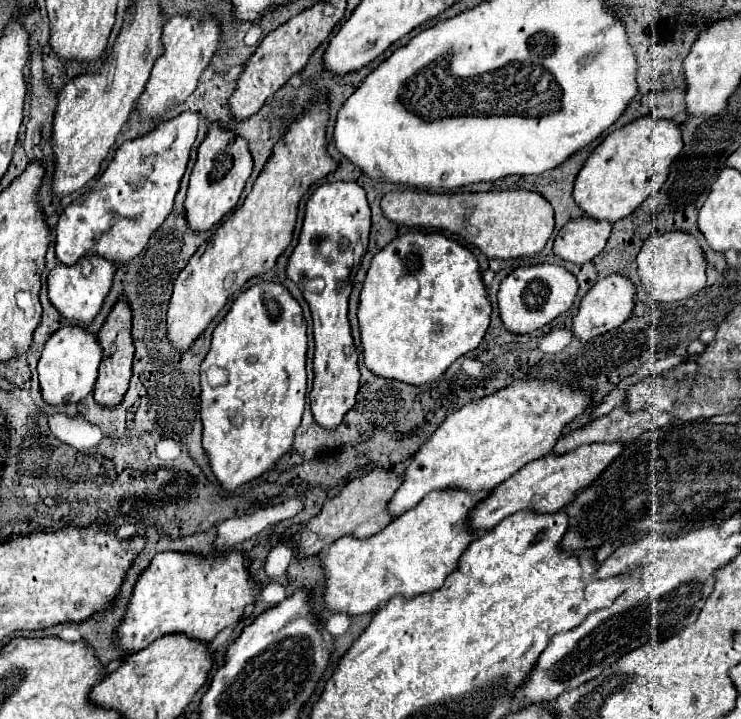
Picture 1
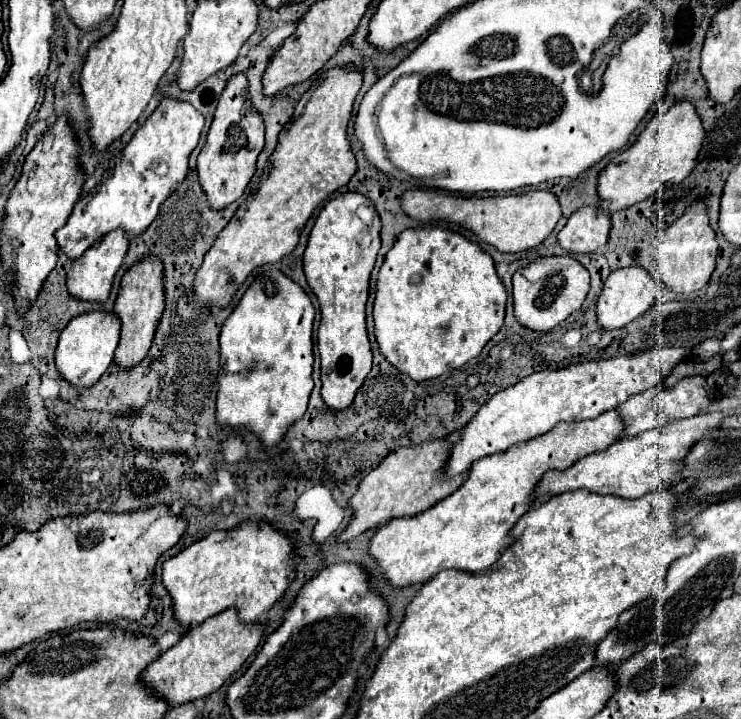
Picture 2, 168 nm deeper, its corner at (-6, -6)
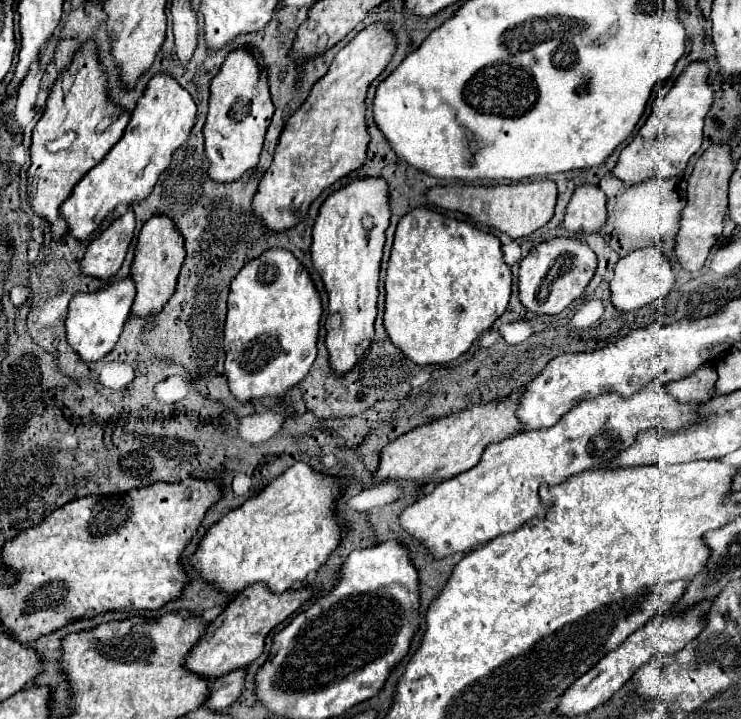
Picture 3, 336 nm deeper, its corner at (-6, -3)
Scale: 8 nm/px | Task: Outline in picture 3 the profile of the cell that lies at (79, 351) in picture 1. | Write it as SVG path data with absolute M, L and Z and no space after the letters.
M124 277L120 281L112 281L106 287L100 287L98 291L92 293L76 293L74 299L70 301L70 311L66 319L66 331L68 331L68 343L80 359L84 361L98 361L106 353L112 351L116 345L124 321L130 317L130 309L136 297L136 285L132 277Z

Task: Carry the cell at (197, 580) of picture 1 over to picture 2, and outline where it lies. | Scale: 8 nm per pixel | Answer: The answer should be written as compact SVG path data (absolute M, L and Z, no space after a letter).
M250 520L228 532L212 532L172 556L162 564L162 584L172 598L174 620L182 626L194 626L228 608L238 610L240 622L262 620L288 588L290 570L298 562L292 546L288 534Z

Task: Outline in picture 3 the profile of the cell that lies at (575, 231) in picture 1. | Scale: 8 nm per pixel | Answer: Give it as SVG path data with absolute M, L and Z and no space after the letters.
M584 183L578 187L566 207L564 229L568 233L600 231L606 219L606 195L598 185Z

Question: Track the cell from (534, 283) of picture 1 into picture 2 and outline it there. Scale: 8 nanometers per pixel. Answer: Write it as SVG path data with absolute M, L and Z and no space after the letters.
M570 256L538 258L530 266L518 270L512 278L512 298L516 320L534 332L548 332L570 314L574 314L590 290L588 270Z

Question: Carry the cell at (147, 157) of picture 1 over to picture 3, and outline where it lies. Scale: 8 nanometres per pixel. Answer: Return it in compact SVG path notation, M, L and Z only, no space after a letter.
M156 73L140 95L122 139L112 147L112 151L108 151L104 161L100 161L80 179L70 199L66 199L66 203L62 205L60 213L68 221L70 233L76 239L84 241L118 205L130 205L144 199L144 195L152 191L160 173L172 161L172 153L188 139L194 119L196 105L190 93L180 87L172 75Z

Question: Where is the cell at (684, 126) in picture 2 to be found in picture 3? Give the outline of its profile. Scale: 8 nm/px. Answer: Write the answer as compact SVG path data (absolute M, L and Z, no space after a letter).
M694 61L680 73L674 87L654 105L652 115L640 127L636 137L626 145L626 149L622 149L618 165L612 171L618 179L626 183L638 183L658 175L674 177L684 171L688 159L702 145L704 117L714 101L714 91L708 83L708 75L710 69L704 61Z

